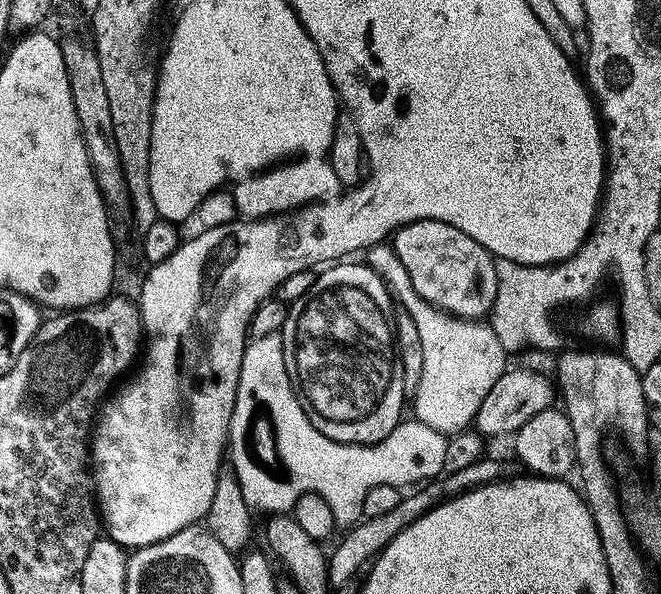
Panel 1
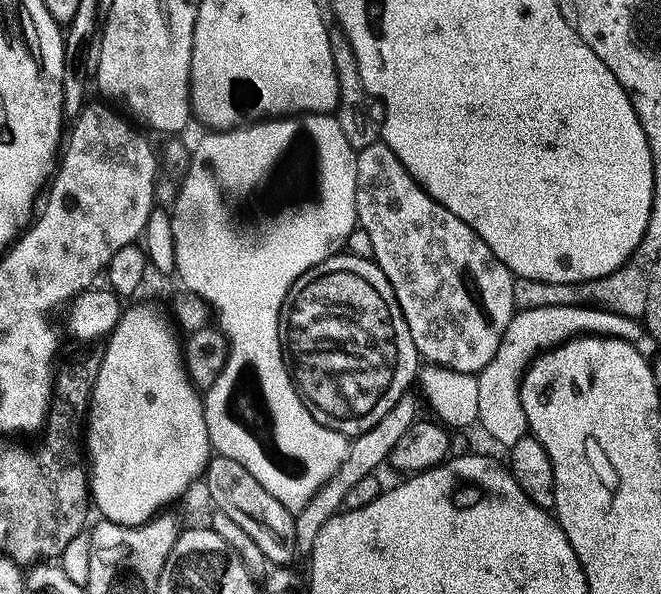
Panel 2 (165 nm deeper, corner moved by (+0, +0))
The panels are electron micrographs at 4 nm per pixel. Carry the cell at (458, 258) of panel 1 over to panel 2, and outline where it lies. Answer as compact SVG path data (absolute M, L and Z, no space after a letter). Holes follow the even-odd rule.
M377 142L369 148L359 149L356 161L358 162L358 194L356 195L358 224L362 232L364 228L369 242L372 243L373 254L371 253L371 255L374 257L374 263L384 271L386 278L390 282L390 286L394 290L394 294L398 298L398 306L410 326L410 334L414 338L414 346L418 346L421 357L429 365L438 368L449 368L452 372L461 372L462 374L476 376L483 368L490 366L490 362L494 362L494 354L498 354L498 346L502 346L502 338L506 334L510 322L516 316L518 309L516 299L514 298L514 286L516 285L517 277L496 257L494 250L490 250L490 246L486 246L484 239L475 230L470 226L466 226L466 222L462 222L462 218L454 218L454 214L450 214L450 210L446 210L446 206L439 204L410 175L406 170L406 166L402 166L398 154L394 154L394 150L390 150L387 144Z

